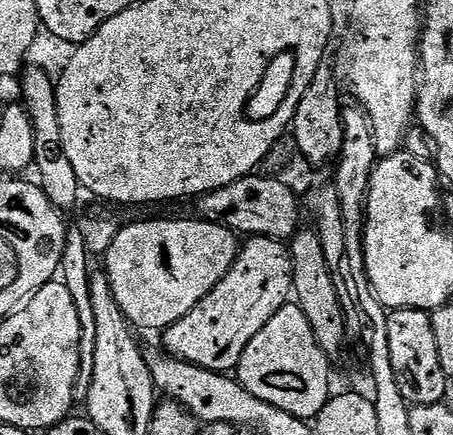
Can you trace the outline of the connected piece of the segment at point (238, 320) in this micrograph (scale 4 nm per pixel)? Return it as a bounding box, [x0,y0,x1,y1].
[163,237,293,371]

